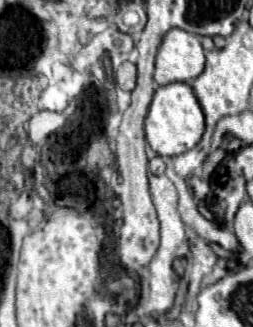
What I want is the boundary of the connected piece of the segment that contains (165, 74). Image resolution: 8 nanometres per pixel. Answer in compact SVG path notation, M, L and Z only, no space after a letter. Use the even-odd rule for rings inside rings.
M173 28L163 36L155 58L155 82L189 82L205 68L205 52L199 36Z

